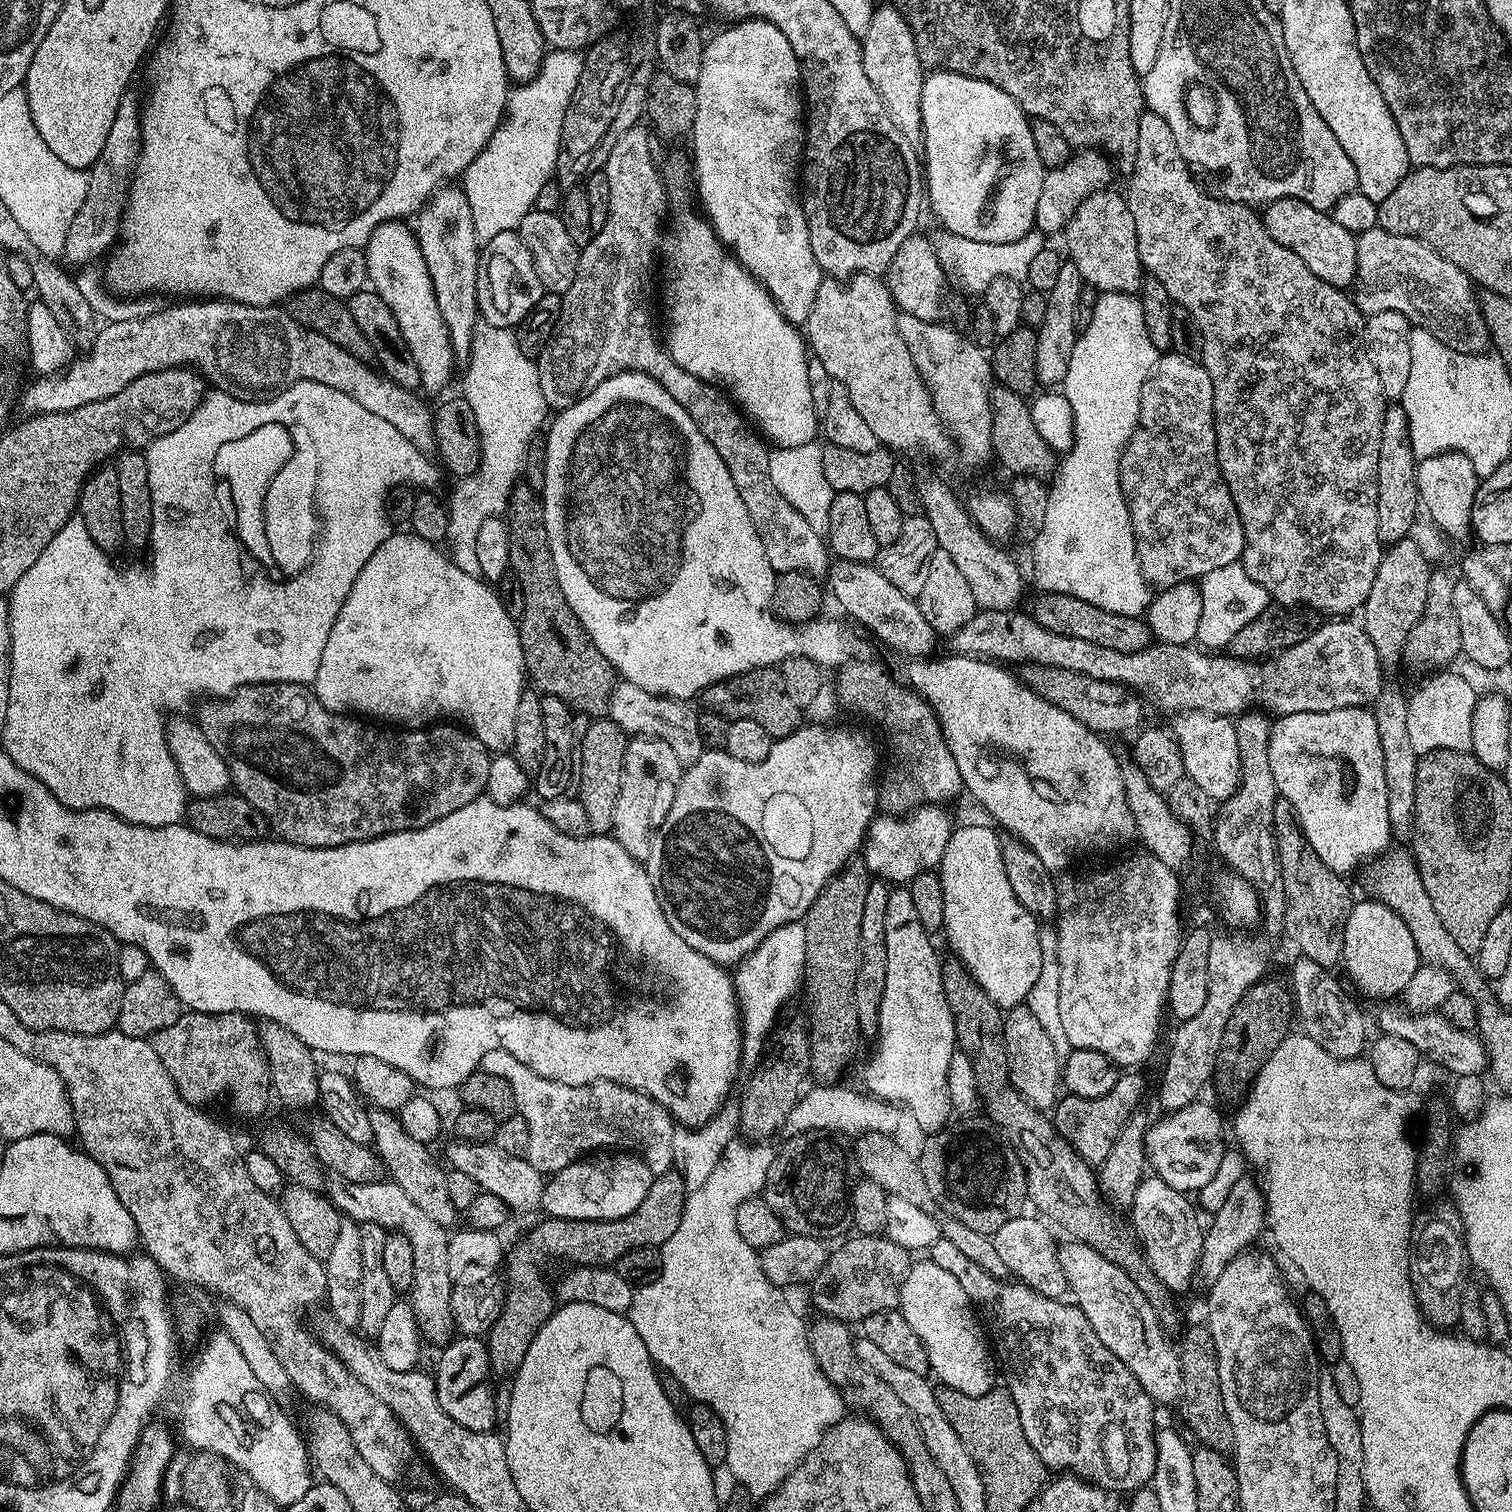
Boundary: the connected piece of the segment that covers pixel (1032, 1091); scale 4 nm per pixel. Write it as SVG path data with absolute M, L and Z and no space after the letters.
M1017 1006L1005 1015L1004 1052L1008 1056L1008 1078L1020 1095L1035 1108L1051 1109L1062 1088L1062 1060L1050 1034L1046 1034L1042 1022L1034 1018L1028 1007Z

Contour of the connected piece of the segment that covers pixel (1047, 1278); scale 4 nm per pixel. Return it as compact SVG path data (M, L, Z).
M1021 1214L1012 1218L1003 1223L997 1232L991 1235L994 1250L998 1250L1002 1262L1006 1262L1009 1273L1019 1283L1032 1288L1043 1296L1063 1297L1068 1292L1068 1283L1066 1274L1062 1274L1058 1240L1052 1237L1053 1229L1043 1219L1037 1218L1035 1215L1032 1215L1033 1217L1028 1215Z

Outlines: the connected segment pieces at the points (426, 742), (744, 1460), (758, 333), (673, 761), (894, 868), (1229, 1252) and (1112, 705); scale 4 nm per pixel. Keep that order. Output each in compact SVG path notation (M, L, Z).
M247 684L246 687L238 689L230 696L205 699L200 706L200 717L198 717L200 729L202 734L206 734L206 742L210 742L210 746L214 746L218 754L222 754L230 770L232 788L239 796L246 798L246 802L250 802L254 810L258 810L268 819L269 829L279 839L303 848L337 848L359 840L373 840L391 832L405 832L418 830L422 826L430 826L446 818L446 814L454 814L454 810L462 810L462 806L481 799L487 786L487 775L490 774L493 759L488 747L467 728L457 726L452 722L436 722L431 726L411 730L389 730L387 727L377 726L375 723L365 722L363 719L353 718L348 714L326 710L326 706L322 706L315 691L305 690L300 684Z
M737 1138L726 1146L726 1150L722 1151L718 1164L711 1171L706 1182L687 1195L682 1222L678 1222L678 1230L674 1230L674 1234L670 1234L667 1242L660 1245L662 1274L658 1274L658 1278L654 1282L641 1284L633 1291L632 1304L626 1313L628 1319L632 1321L634 1330L638 1330L638 1338L642 1338L642 1342L646 1342L646 1350L652 1355L653 1361L667 1375L674 1377L682 1384L692 1402L705 1404L710 1410L714 1410L714 1414L718 1414L718 1418L722 1418L722 1426L726 1426L726 1471L736 1479L737 1485L748 1488L760 1498L771 1496L780 1487L781 1482L800 1464L800 1460L824 1437L824 1433L830 1431L837 1422L845 1419L846 1416L846 1412L844 1412L846 1401L841 1389L828 1381L808 1345L806 1320L803 1320L792 1309L791 1302L784 1297L787 1296L785 1289L779 1288L774 1282L770 1282L770 1278L766 1278L760 1265L757 1249L746 1246L746 1242L742 1242L742 1234L738 1234L738 1218L736 1217L738 1206L743 1200L751 1200L763 1193L766 1174L776 1157L777 1149L771 1148L770 1144L768 1142L753 1142L747 1138Z
M677 214L672 229L669 232L667 229L662 240L662 276L663 272L664 300L668 303L666 347L676 365L694 374L694 378L702 378L707 384L727 390L745 417L769 441L772 439L776 448L813 443L818 436L818 417L810 396L807 377L810 352L805 337L797 325L785 318L780 307L772 301L772 295L725 248L703 215Z
M633 736L629 739L622 766L622 786L618 790L618 802L614 805L614 822L611 835L616 837L621 846L626 849L636 860L647 861L652 845L652 833L656 831L659 823L664 818L665 808L674 802L676 787L680 784L682 766L678 762L678 754L662 738L650 738L649 736Z
M921 804L904 815L880 814L868 826L862 845L862 859L873 877L892 886L904 886L918 874L939 869L944 847L952 836L954 823L947 807L938 804Z
M1246 1174L1238 1182L1234 1182L1234 1187L1230 1189L1230 1198L1222 1202L1222 1206L1211 1217L1212 1225L1207 1225L1204 1232L1204 1241L1200 1251L1200 1265L1196 1267L1198 1280L1204 1286L1210 1286L1218 1282L1218 1274L1226 1270L1226 1266L1235 1256L1245 1251L1263 1233L1266 1228L1266 1217L1268 1206L1264 1202L1264 1190L1259 1183L1251 1180L1251 1175Z
M1025 664L1022 672L1023 683L1027 684L1034 694L1066 710L1066 714L1078 718L1078 722L1082 722L1092 732L1109 734L1108 732L1128 732L1131 728L1141 727L1140 719L1144 716L1146 704L1140 693L1132 691L1131 688L1123 688L1121 684L1114 682L1102 682L1098 678L1078 674L1074 670L1062 670L1058 666Z

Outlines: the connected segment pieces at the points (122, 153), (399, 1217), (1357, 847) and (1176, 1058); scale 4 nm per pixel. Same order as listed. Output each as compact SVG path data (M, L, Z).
M126 98L118 106L114 126L110 126L110 134L106 138L106 146L102 146L102 154L98 154L92 167L87 169L86 198L82 202L78 214L74 214L74 222L70 222L70 230L66 234L62 253L65 265L91 265L88 264L91 260L98 259L100 255L103 257L117 243L120 219L124 216L124 206L128 202L128 186L132 183L136 160L140 157L141 119L141 101Z
M329 1175L326 1180L326 1195L332 1204L347 1219L356 1221L357 1225L377 1224L389 1230L402 1232L406 1238L410 1238L410 1246L414 1250L414 1282L410 1289L410 1303L416 1315L416 1324L420 1327L420 1335L437 1346L452 1343L454 1339L454 1325L452 1323L452 1289L454 1287L447 1270L447 1246L449 1233L445 1225L434 1222L434 1218L417 1206L413 1200L402 1190L402 1186L391 1182L377 1182L374 1184L359 1184L358 1182L345 1182L341 1176Z
M1367 707L1343 708L1342 710L1330 710L1329 712L1307 712L1306 714L1290 714L1281 716L1272 724L1270 734L1270 770L1274 774L1277 793L1283 799L1294 806L1296 816L1300 819L1302 830L1318 858L1330 866L1330 870L1341 874L1349 874L1359 866L1363 860L1375 861L1381 854L1387 853L1393 843L1392 830L1389 815L1389 803L1386 792L1386 766L1382 762L1382 738L1378 738L1378 722L1375 715Z
M1236 930L1231 934L1232 936L1219 936L1219 934L1213 935L1210 942L1210 958L1208 960L1208 984L1210 990L1206 990L1206 1002L1202 1005L1202 1010L1199 1014L1194 1014L1194 1018L1186 1018L1179 1021L1175 1025L1176 1033L1172 1036L1172 1049L1168 1052L1168 1061L1164 1064L1164 1073L1160 1076L1160 1104L1164 1107L1165 1113L1177 1112L1179 1108L1185 1108L1187 1104L1197 1103L1201 1099L1200 1091L1208 1084L1208 1079L1215 1077L1218 1072L1218 1061L1220 1059L1220 1047L1222 1046L1222 1034L1226 1034L1226 1022L1230 1022L1230 1014L1234 1014L1234 1006L1238 1006L1239 1000L1242 998L1242 994L1246 994L1246 990L1250 990L1250 986L1254 986L1259 980L1265 979L1266 973L1264 972L1268 968L1268 955L1271 954L1272 948L1268 945L1268 940L1264 936L1248 936L1252 934L1245 934L1243 931Z

